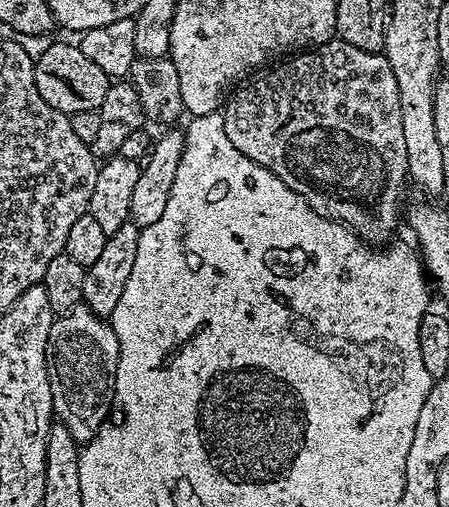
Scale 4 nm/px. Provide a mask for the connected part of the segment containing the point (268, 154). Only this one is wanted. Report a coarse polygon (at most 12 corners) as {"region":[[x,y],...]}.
{"region":[[340,39],[226,100],[227,139],[384,246],[409,176],[384,52]]}

